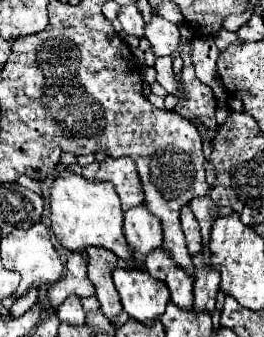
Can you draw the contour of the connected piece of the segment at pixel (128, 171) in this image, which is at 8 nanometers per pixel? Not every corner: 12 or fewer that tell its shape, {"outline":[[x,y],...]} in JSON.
{"outline":[[106,157],[96,181],[114,183],[124,211],[144,205],[130,157]]}

